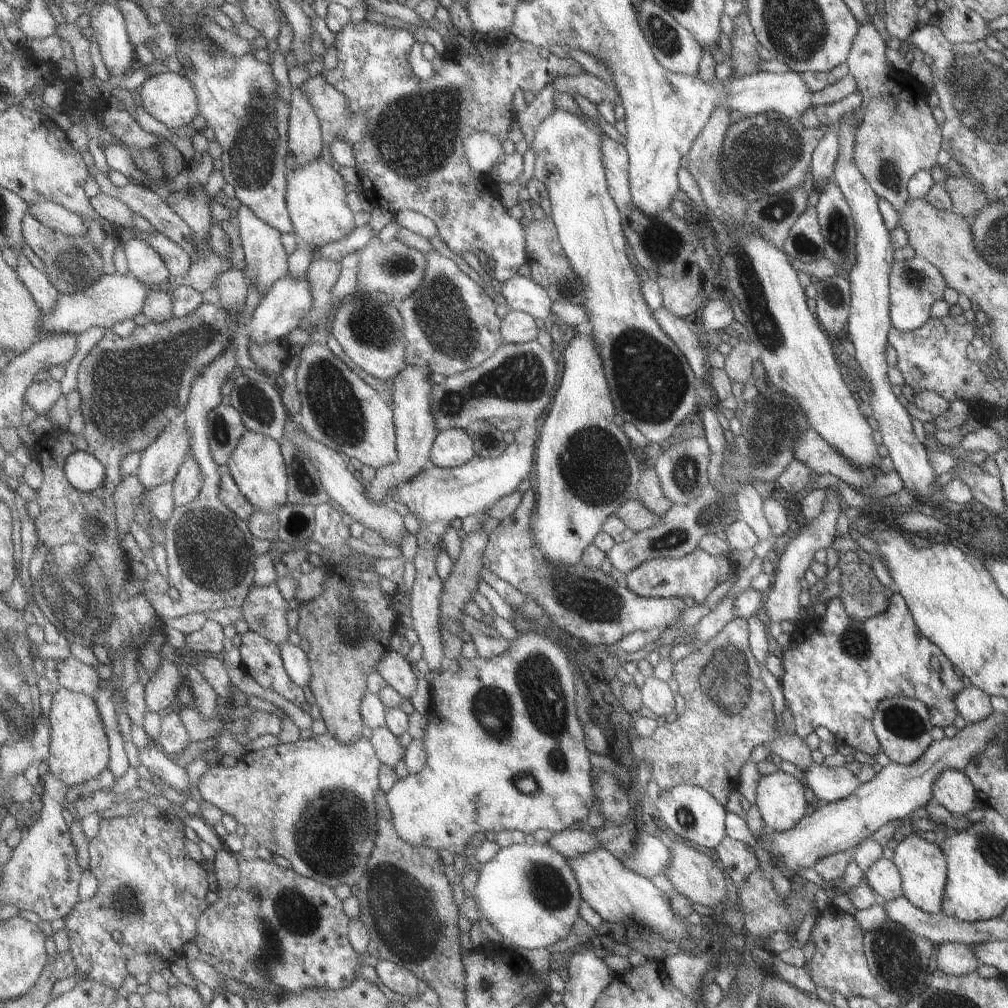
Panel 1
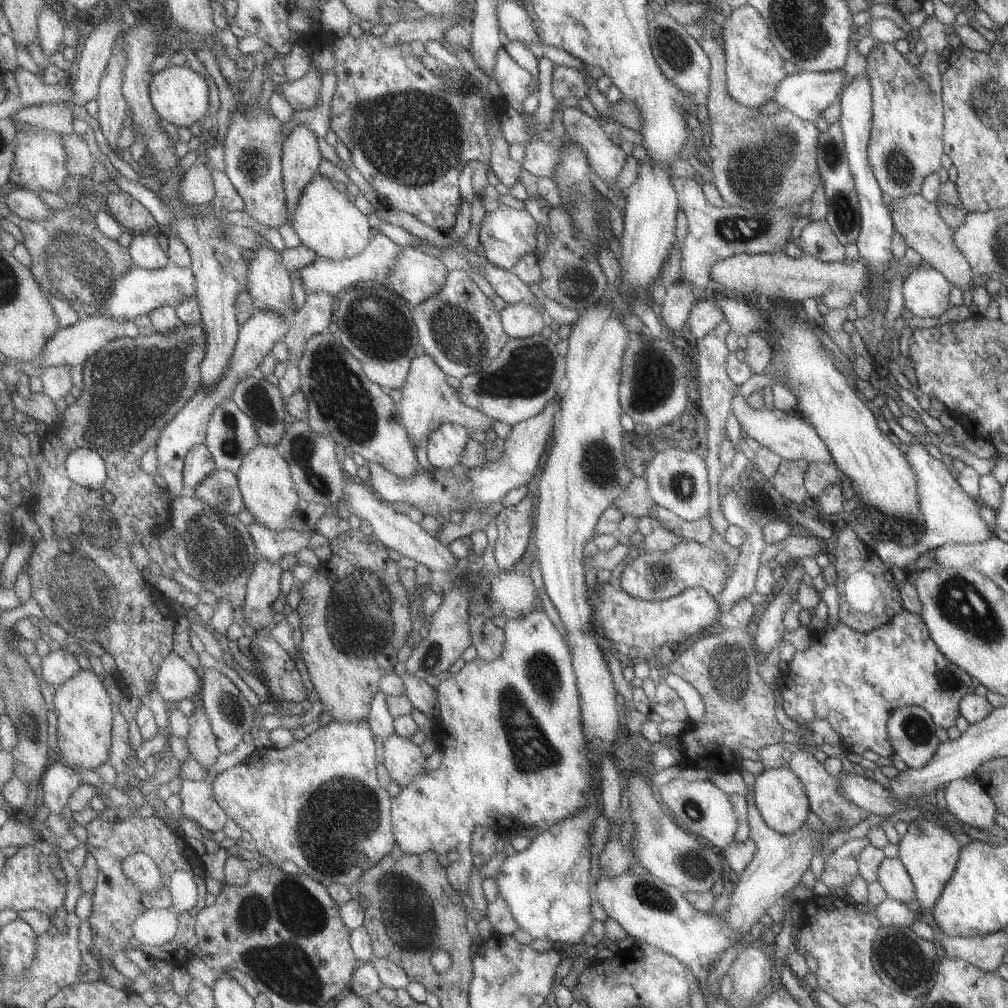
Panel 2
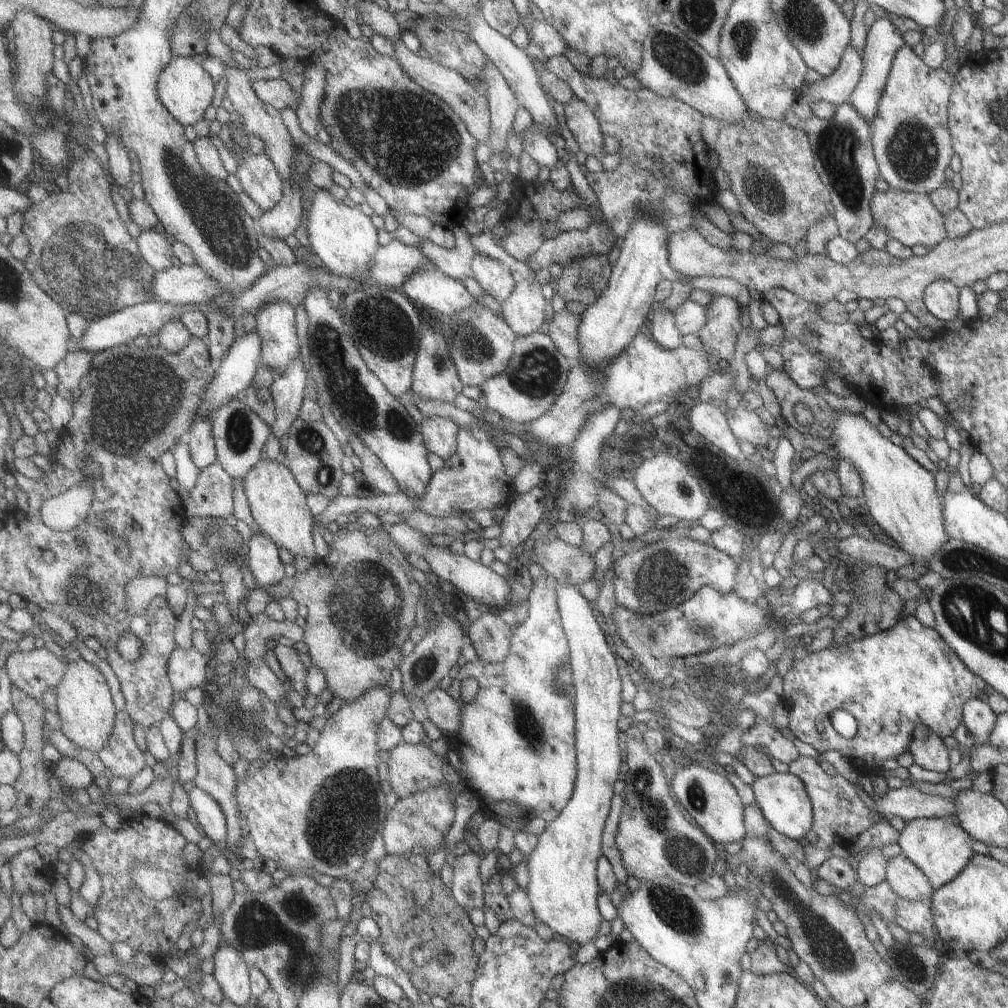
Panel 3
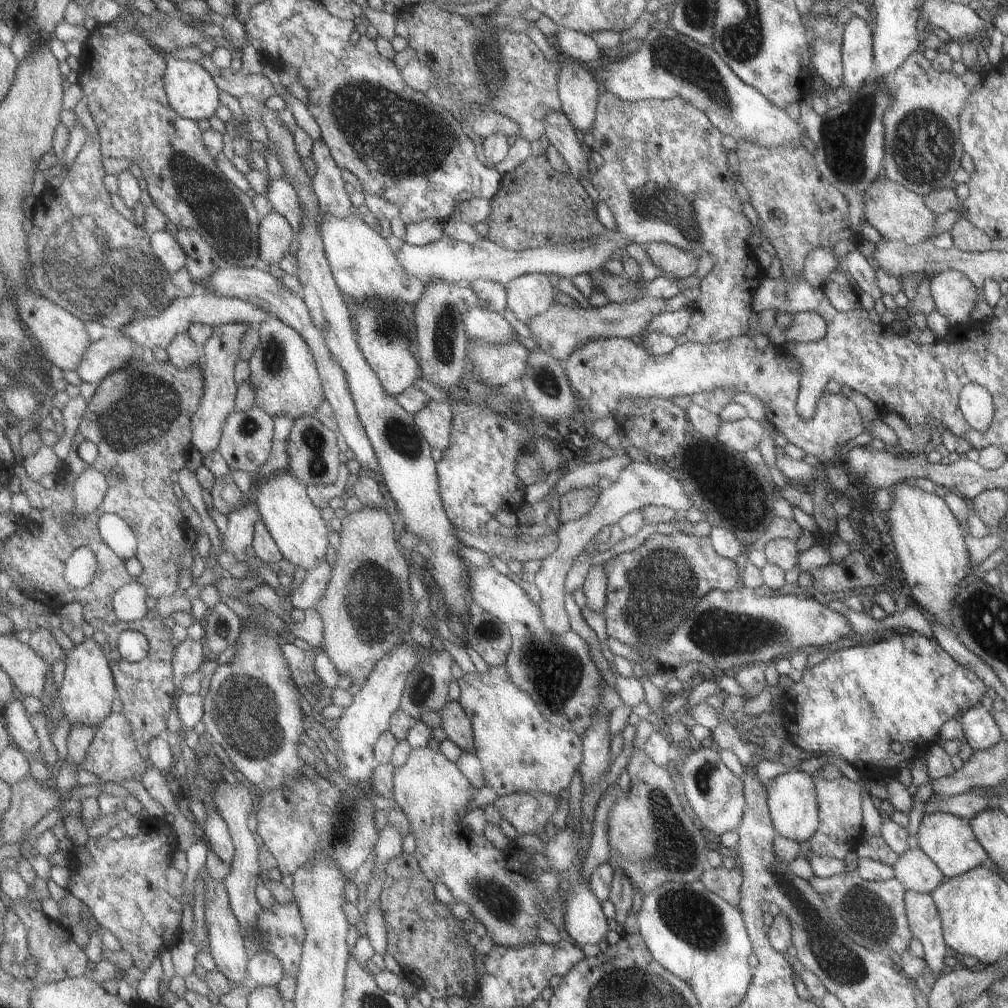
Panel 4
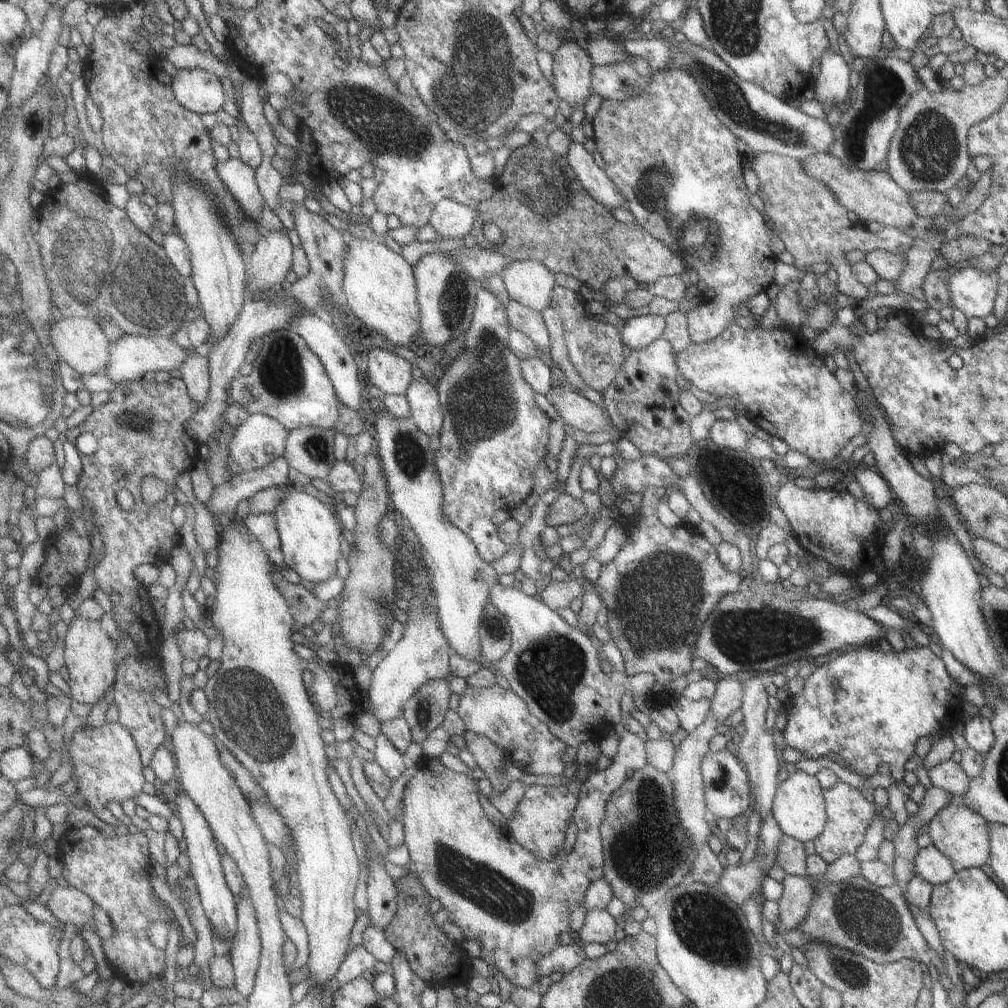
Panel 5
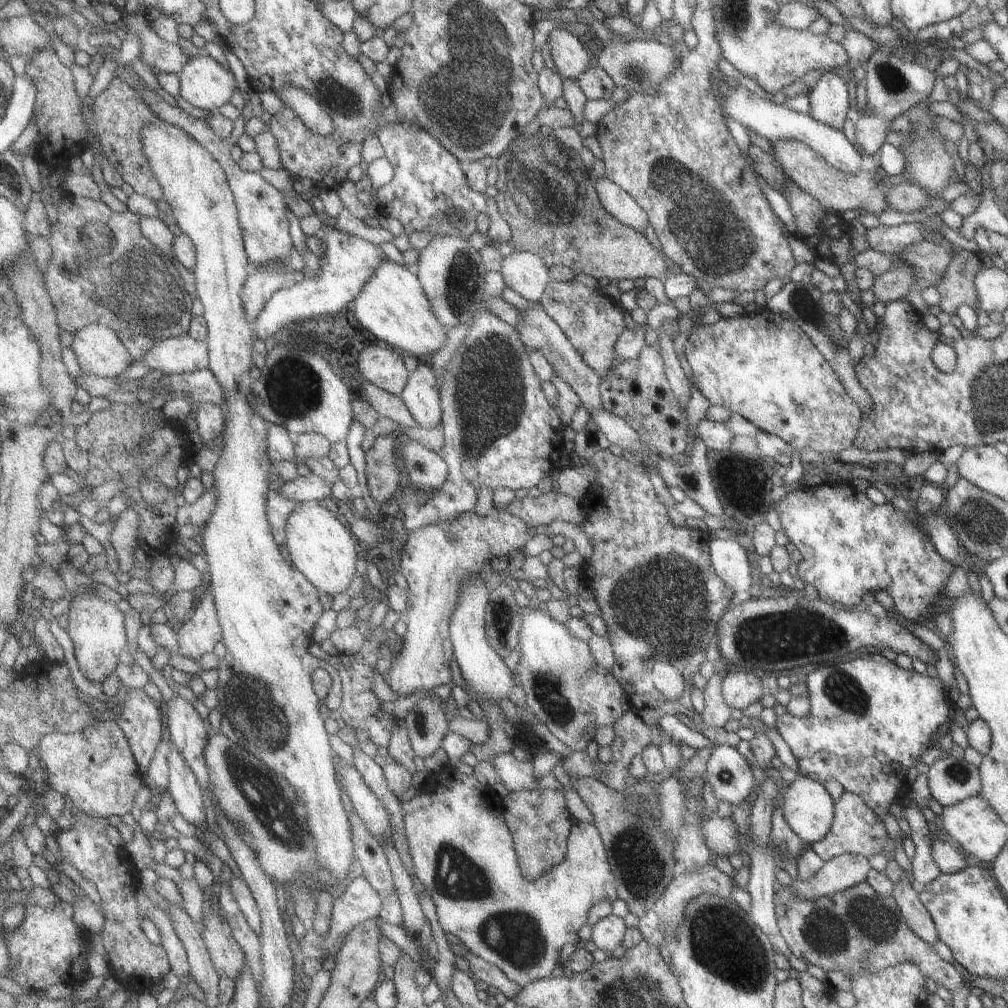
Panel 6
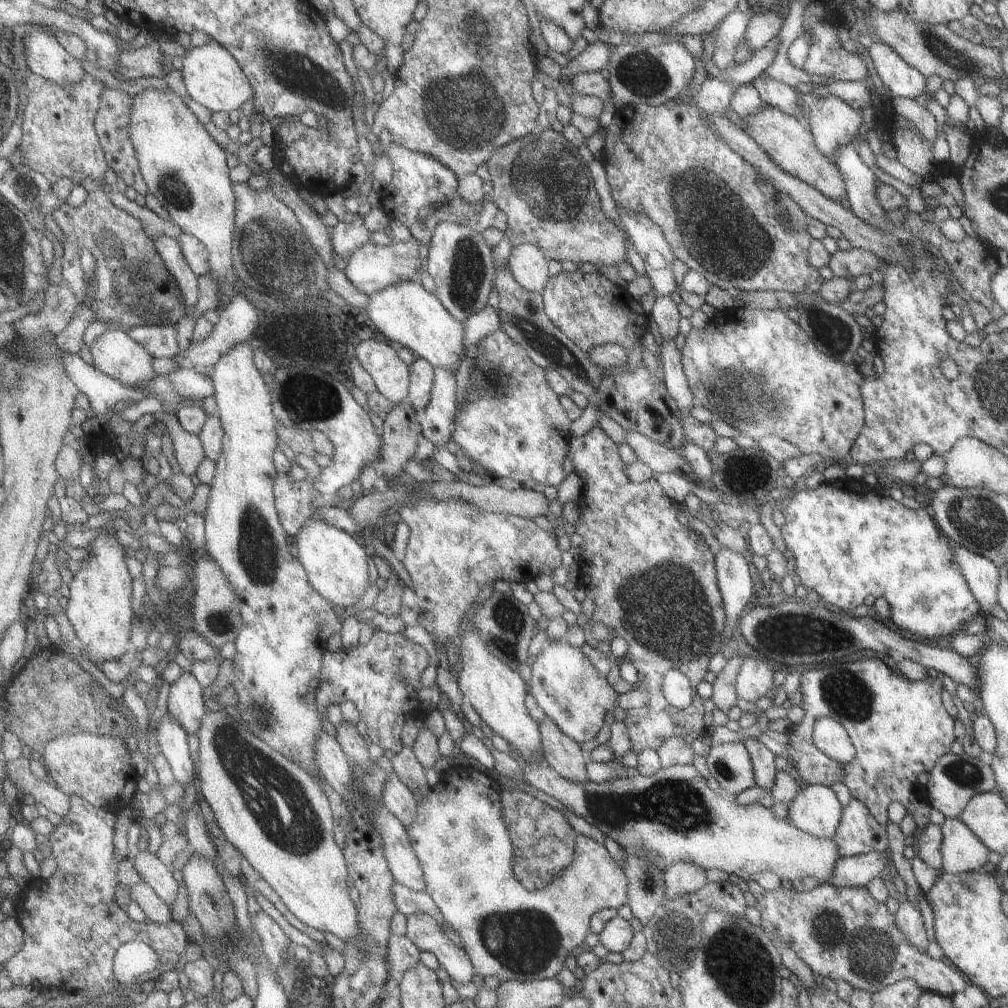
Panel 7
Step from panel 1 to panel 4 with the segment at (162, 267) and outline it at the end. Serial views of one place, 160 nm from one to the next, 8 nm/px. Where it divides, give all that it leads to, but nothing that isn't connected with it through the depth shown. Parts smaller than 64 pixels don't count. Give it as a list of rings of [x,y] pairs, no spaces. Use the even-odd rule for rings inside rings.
[[[172,228],[165,231],[155,231],[151,236],[152,247],[168,271],[174,273],[186,266],[185,249],[179,244]]]

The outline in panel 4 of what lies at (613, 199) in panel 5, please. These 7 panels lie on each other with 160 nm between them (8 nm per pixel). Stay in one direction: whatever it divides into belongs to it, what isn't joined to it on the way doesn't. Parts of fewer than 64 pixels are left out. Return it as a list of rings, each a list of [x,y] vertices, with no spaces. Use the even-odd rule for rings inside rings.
[[[561,110],[548,113],[544,117],[544,126],[548,142],[563,157],[568,172],[578,181],[590,181],[592,174],[587,167],[587,158],[581,151],[580,142],[575,137],[574,128],[569,124]]]

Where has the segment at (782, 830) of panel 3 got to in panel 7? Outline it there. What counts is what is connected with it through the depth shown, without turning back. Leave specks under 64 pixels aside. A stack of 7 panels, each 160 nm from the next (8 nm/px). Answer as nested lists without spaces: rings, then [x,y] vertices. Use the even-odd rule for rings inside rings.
[[[808,783],[791,799],[786,819],[804,833],[820,839],[830,839],[841,815],[841,804],[831,787]]]

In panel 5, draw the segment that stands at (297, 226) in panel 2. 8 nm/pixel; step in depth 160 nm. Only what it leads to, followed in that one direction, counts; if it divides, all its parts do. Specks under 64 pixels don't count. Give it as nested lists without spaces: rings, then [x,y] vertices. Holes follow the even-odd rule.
[[[350,235],[348,238],[349,248],[344,260],[344,305],[347,310],[355,312],[371,330],[376,330],[392,343],[411,346],[413,340],[422,334],[414,266],[385,243],[373,239],[361,240]]]

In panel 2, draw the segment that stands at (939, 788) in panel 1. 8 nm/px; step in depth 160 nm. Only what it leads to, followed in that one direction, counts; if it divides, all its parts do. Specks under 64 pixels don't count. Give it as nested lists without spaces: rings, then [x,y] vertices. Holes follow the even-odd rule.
[[[954,779],[943,787],[945,808],[957,821],[981,830],[995,825],[995,806],[979,783]]]

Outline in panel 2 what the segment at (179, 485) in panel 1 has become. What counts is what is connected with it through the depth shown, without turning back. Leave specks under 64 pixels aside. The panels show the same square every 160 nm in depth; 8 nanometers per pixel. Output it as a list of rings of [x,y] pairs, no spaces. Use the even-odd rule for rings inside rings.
[[[199,444],[195,448],[191,448],[191,452],[187,454],[186,466],[183,470],[183,497],[195,497],[197,488],[201,486],[201,482],[205,482],[205,478],[209,474],[213,474],[217,470],[217,464],[209,452],[206,444]]]

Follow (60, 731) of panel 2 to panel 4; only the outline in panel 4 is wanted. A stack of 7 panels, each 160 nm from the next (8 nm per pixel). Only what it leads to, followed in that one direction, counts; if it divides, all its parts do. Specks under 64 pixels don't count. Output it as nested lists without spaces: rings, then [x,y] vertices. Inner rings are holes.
[[[84,637],[84,641],[67,651],[65,663],[64,679],[58,690],[64,716],[71,728],[75,725],[95,725],[98,728],[111,714],[115,698],[119,698],[110,660],[107,660],[103,648],[93,637]]]

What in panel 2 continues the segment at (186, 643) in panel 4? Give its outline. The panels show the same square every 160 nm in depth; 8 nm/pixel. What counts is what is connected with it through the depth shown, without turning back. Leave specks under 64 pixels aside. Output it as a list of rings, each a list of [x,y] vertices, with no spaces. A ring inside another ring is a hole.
[[[173,652],[159,668],[153,688],[167,703],[198,698],[202,693],[202,678],[187,660]]]

